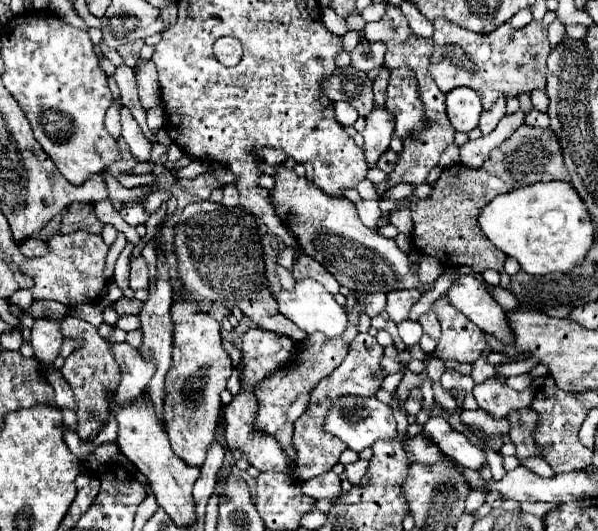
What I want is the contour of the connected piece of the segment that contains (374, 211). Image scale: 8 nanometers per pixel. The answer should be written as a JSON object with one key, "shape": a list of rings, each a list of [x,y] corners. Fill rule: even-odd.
{"shape":[[[359,201],[359,203],[355,203],[355,207],[357,207],[357,215],[359,215],[359,219],[361,219],[367,227],[375,229],[377,219],[381,217],[379,201]]]}

